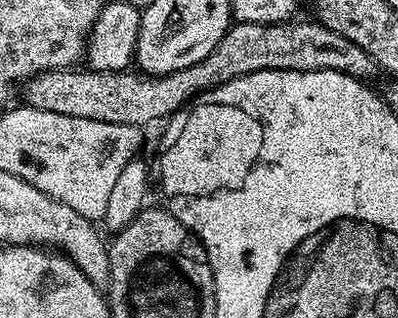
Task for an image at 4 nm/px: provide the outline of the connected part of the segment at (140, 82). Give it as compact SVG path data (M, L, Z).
M319 20L312 22L275 22L254 24L236 22L218 40L214 52L190 68L182 68L169 74L145 74L128 70L93 70L91 68L69 68L47 70L27 79L23 83L23 101L34 109L61 113L65 116L82 117L89 120L109 121L110 124L126 124L148 128L151 122L167 119L177 110L188 105L196 95L263 70L293 70L294 72L318 72L333 70L348 74L352 78L372 80L381 68L370 56L370 52L358 48L354 40L346 40L338 32L326 28Z

